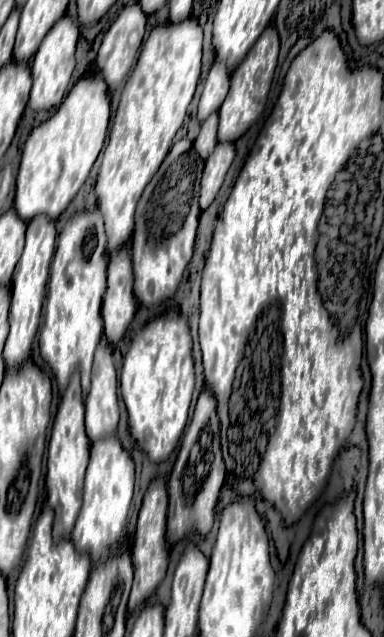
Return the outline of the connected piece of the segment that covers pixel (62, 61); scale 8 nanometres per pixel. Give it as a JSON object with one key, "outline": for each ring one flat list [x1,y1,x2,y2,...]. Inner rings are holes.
{"outline":[[64,16,62,20,58,20,58,24,54,24,54,28,44,38,44,42,42,42,40,50,36,52,32,66,30,66,32,80,34,80,32,94,30,94,32,110,48,110,50,112,62,104,68,84,70,84,70,78,72,78,72,72,74,72,74,66,76,66,74,52,76,52,76,44,78,44,78,34,80,34,80,30,72,22,72,18]]}

